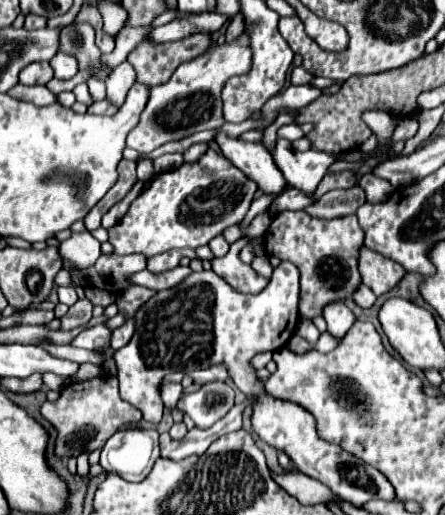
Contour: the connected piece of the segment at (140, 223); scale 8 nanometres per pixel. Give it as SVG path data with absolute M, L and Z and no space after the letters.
M212 150L194 164L182 164L176 170L156 174L138 198L132 200L124 218L108 228L108 242L116 254L140 252L144 256L172 248L198 248L222 234L226 226L238 224L248 212L256 190L258 186L250 178Z

